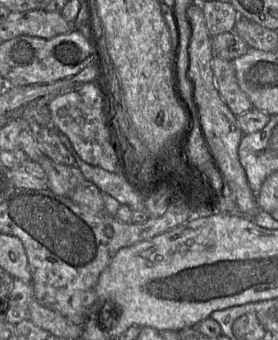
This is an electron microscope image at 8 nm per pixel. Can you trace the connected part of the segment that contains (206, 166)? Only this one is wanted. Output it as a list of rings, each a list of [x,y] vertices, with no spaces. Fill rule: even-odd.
[[[187,94],[186,100],[194,115],[194,126],[187,144],[187,152],[193,165],[206,175],[212,186],[221,191],[223,197],[223,176],[218,169],[201,130],[199,115],[193,94]]]

